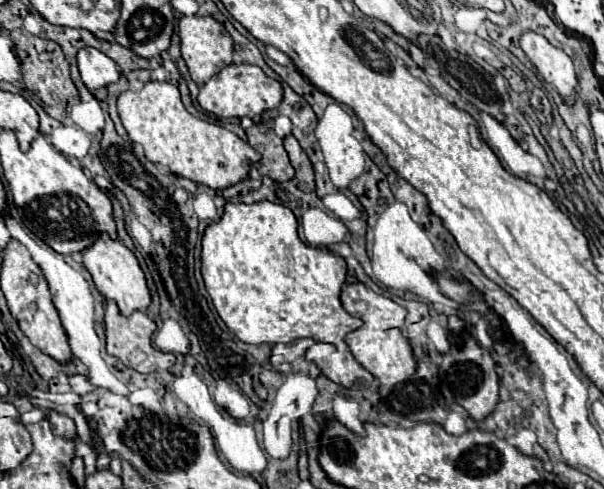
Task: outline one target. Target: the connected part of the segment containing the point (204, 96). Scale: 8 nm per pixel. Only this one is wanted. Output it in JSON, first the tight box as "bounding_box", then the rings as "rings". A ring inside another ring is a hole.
{"bounding_box":[197,64,283,118],"rings":[[[229,64],[199,88],[197,102],[205,112],[215,114],[217,118],[243,118],[243,116],[253,118],[257,114],[263,114],[265,110],[279,106],[281,98],[283,90],[279,82],[269,78],[259,66]]]}

